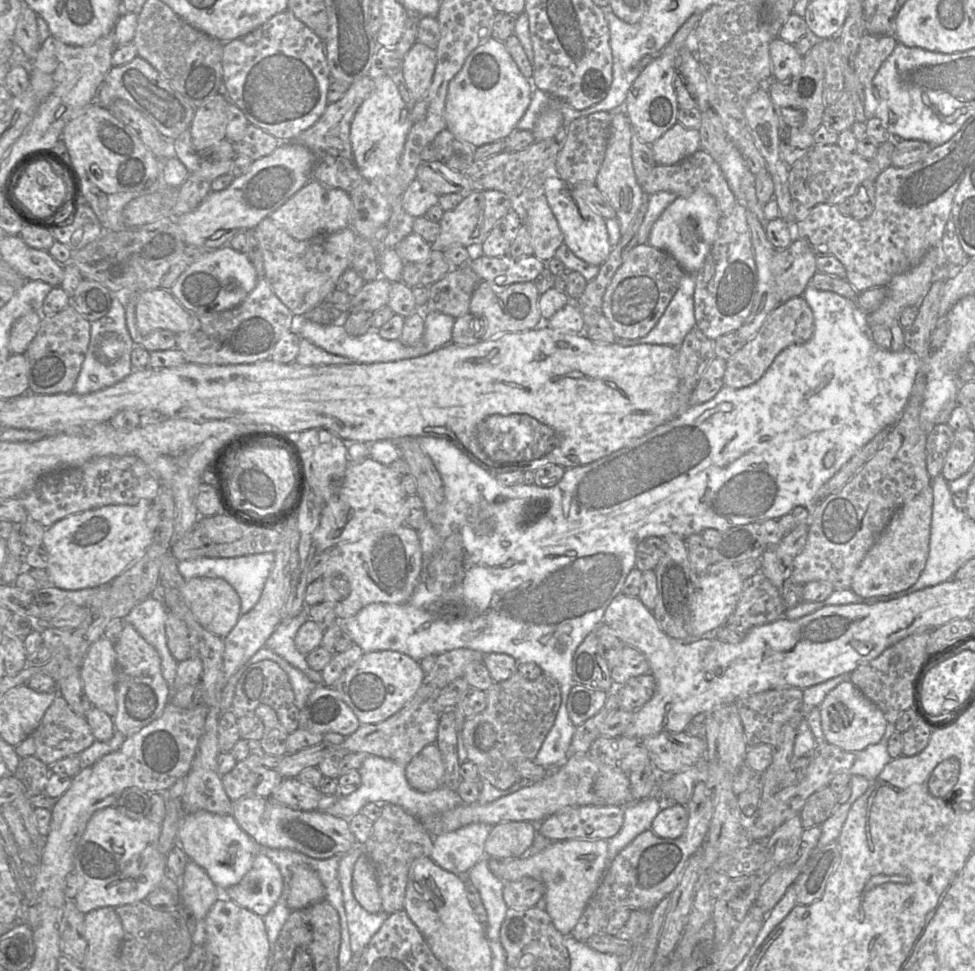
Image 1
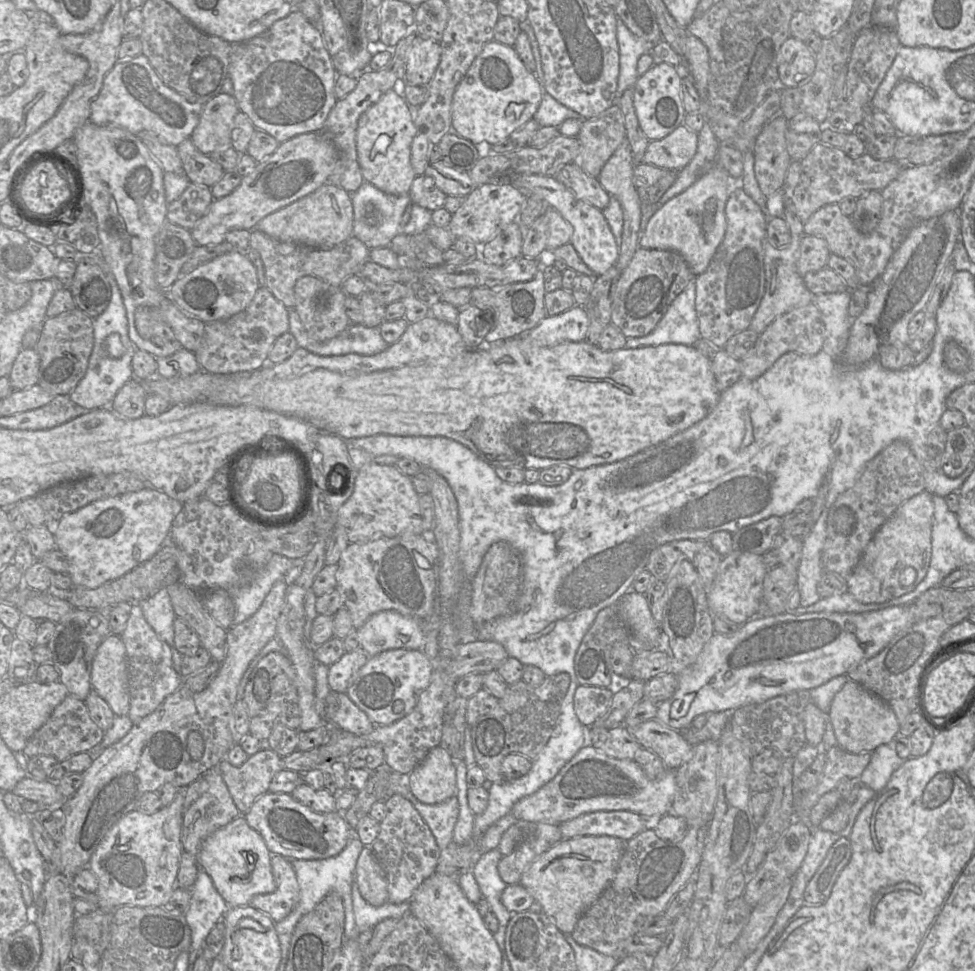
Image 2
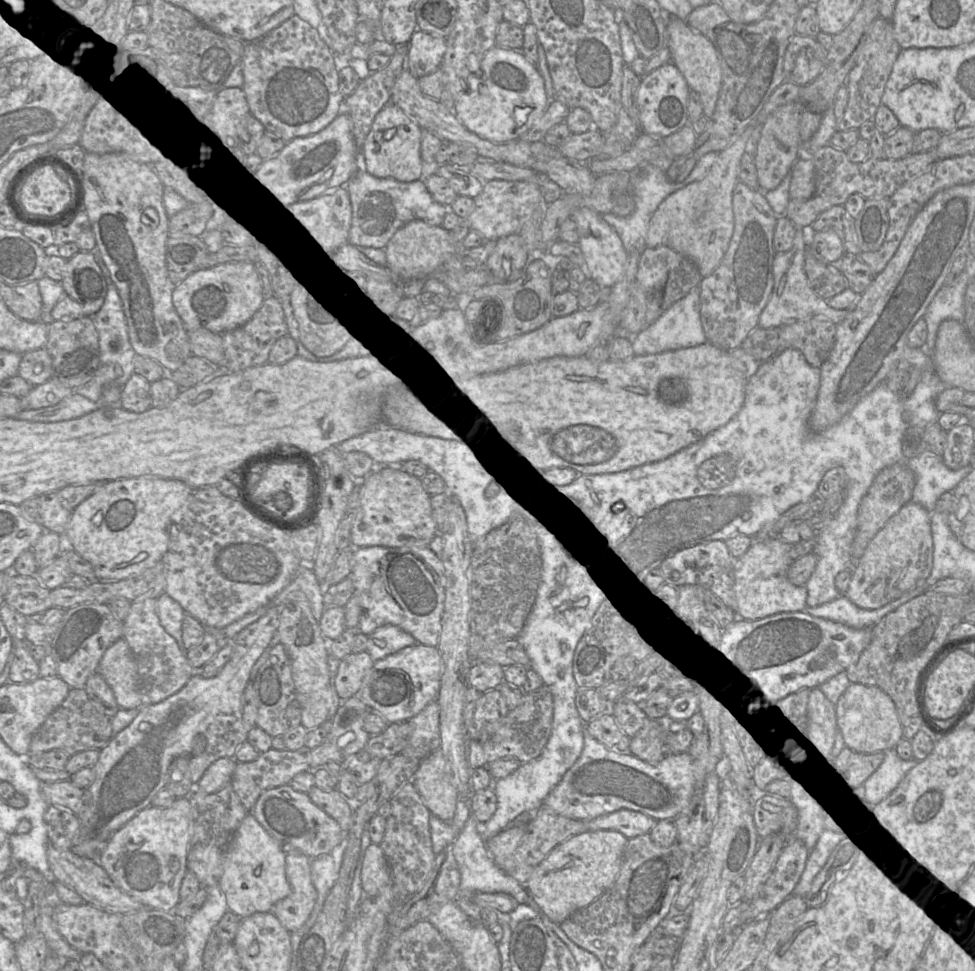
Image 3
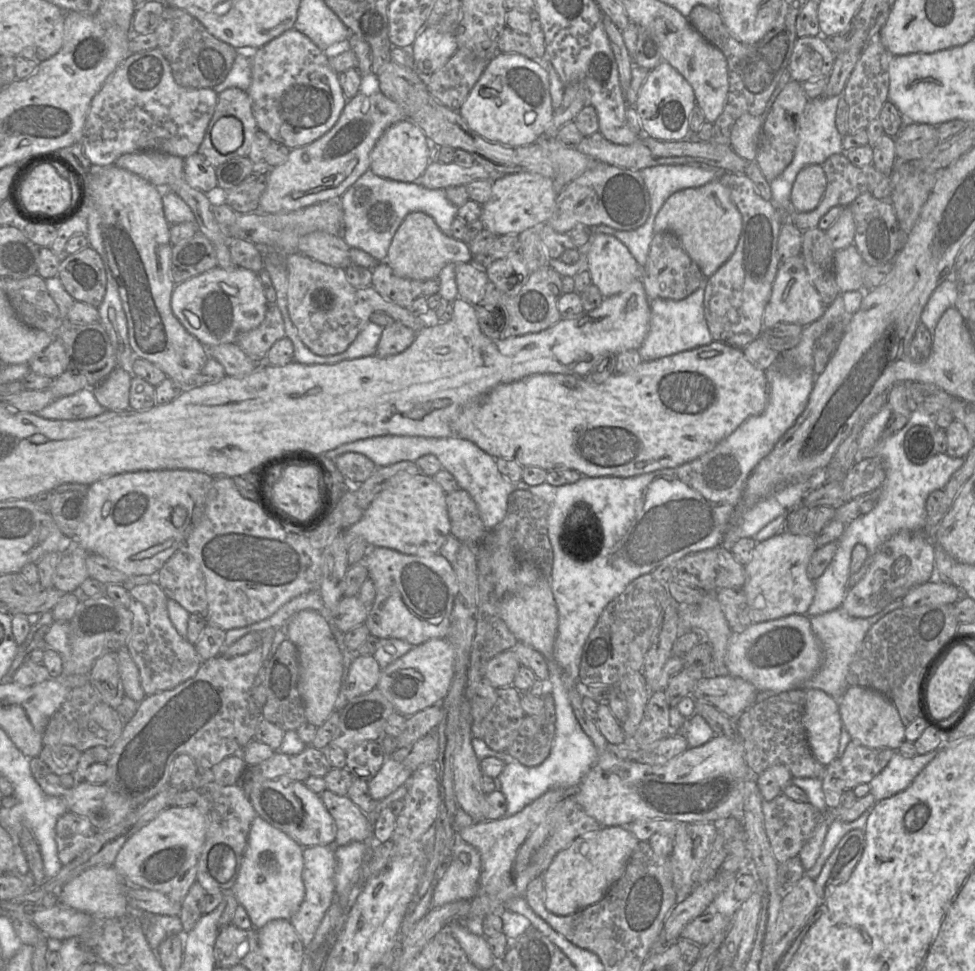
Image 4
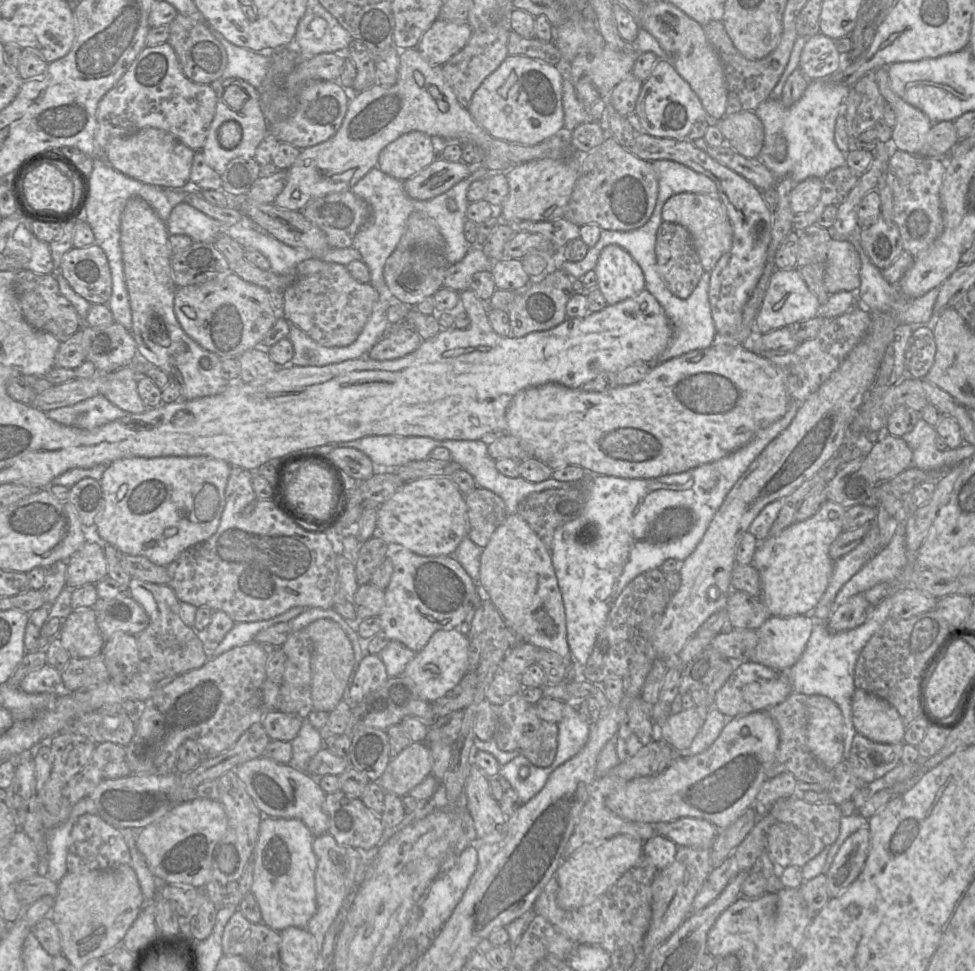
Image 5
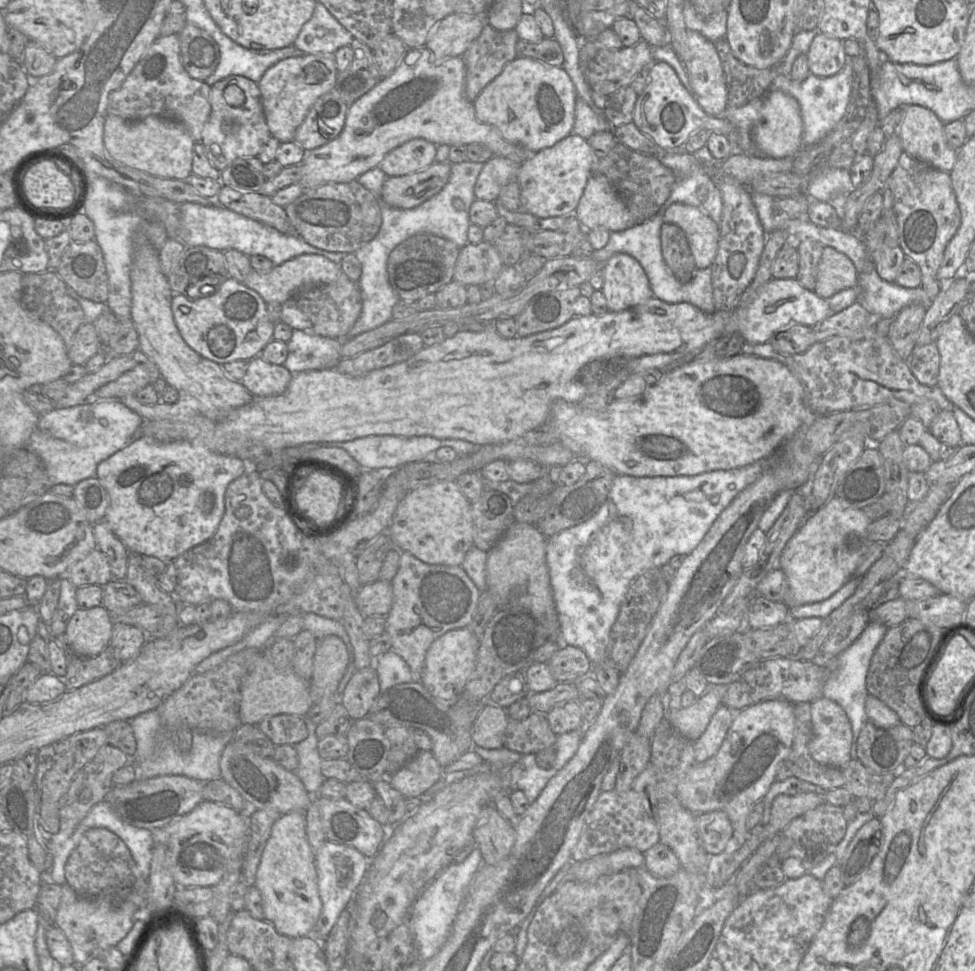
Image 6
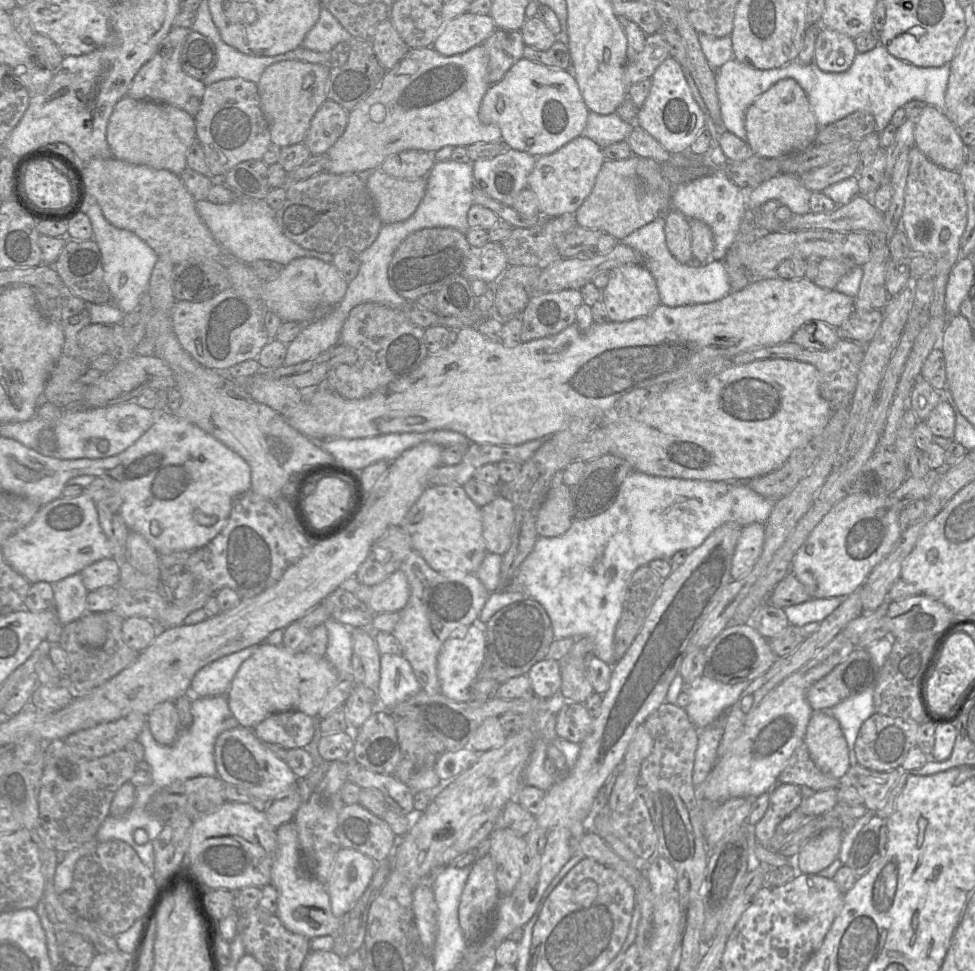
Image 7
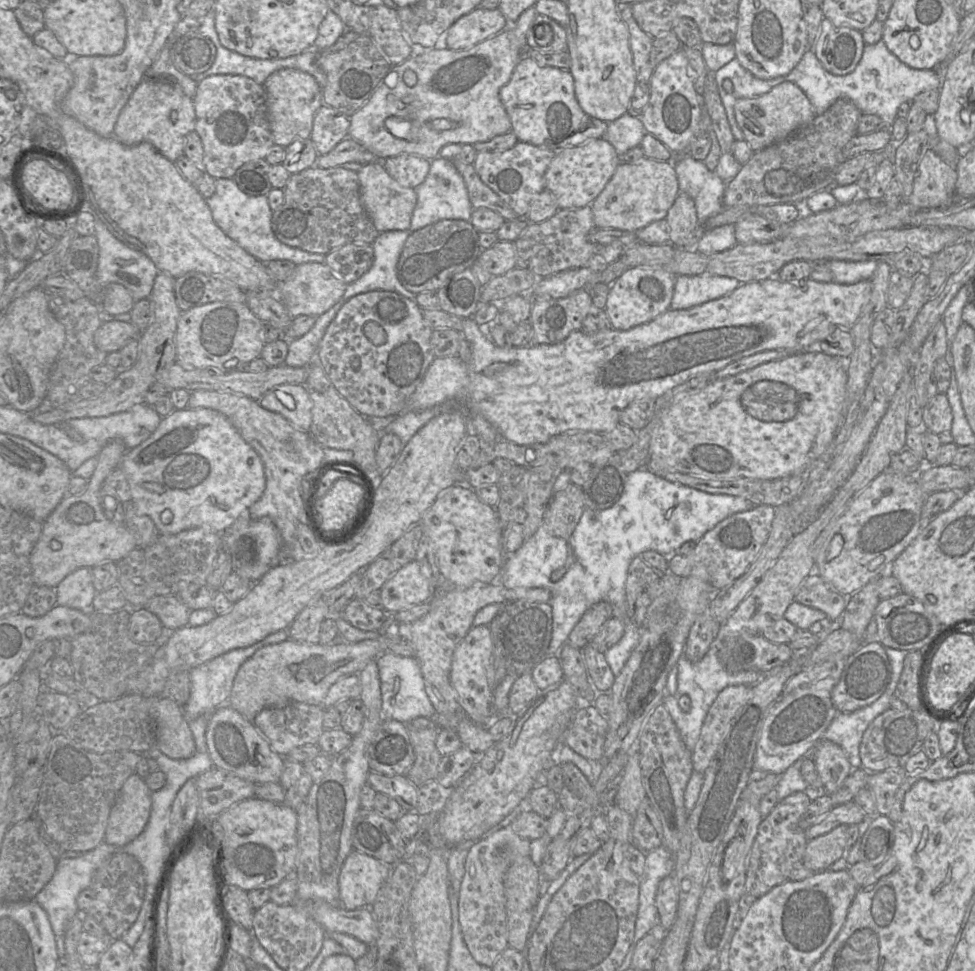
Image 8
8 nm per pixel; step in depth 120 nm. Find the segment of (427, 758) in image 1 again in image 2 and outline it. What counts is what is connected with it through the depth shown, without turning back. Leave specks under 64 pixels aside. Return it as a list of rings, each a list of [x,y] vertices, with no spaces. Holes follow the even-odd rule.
[[[440,745],[432,748],[424,760],[408,774],[406,783],[416,799],[425,804],[438,804],[453,796],[457,797],[456,769],[451,755]]]

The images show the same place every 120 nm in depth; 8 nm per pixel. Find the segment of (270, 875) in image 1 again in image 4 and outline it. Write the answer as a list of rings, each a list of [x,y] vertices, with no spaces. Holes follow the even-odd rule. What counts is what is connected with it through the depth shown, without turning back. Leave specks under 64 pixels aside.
[[[308,846],[303,848],[304,867],[302,880],[305,887],[305,897],[295,914],[289,919],[295,928],[304,948],[308,947],[314,938],[325,913],[335,899],[335,868],[336,859],[334,846]]]

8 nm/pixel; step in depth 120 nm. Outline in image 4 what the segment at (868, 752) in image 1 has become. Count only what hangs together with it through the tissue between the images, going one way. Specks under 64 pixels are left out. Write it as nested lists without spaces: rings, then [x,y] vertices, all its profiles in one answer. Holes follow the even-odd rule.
[[[931,751],[905,758],[895,752],[887,766],[869,782],[870,793],[880,801],[904,791],[936,755],[937,751]]]

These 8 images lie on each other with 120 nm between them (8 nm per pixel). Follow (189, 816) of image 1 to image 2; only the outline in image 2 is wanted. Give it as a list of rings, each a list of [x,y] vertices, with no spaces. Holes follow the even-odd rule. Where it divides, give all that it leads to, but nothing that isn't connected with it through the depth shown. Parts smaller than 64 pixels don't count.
[[[242,814],[204,840],[196,856],[196,861],[198,866],[210,876],[216,890],[230,908],[249,905],[255,895],[275,891],[276,885],[272,874],[270,856],[271,852],[268,850],[264,839],[248,825]]]

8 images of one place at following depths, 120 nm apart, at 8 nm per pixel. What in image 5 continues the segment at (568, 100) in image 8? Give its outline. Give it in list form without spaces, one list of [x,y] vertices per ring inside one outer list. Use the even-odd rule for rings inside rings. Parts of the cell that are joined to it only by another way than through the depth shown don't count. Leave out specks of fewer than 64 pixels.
[[[508,55],[474,92],[467,107],[491,136],[507,142],[536,145],[563,132],[564,71],[525,55]]]

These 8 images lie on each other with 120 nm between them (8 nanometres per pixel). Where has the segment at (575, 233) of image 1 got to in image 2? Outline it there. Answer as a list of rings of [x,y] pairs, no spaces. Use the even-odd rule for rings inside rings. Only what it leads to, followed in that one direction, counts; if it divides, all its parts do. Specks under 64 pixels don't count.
[[[511,174],[509,183],[526,196],[538,195],[549,207],[554,208],[573,227],[570,244],[582,261],[598,276],[614,266],[618,260],[619,248],[602,211],[575,196],[555,176],[535,174]]]

